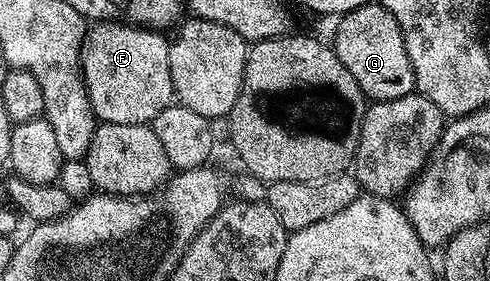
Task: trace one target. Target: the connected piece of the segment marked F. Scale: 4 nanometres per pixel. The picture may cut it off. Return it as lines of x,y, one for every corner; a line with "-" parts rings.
102,20
87,29
82,45
82,75
99,123
145,126
175,101
166,36
121,20

